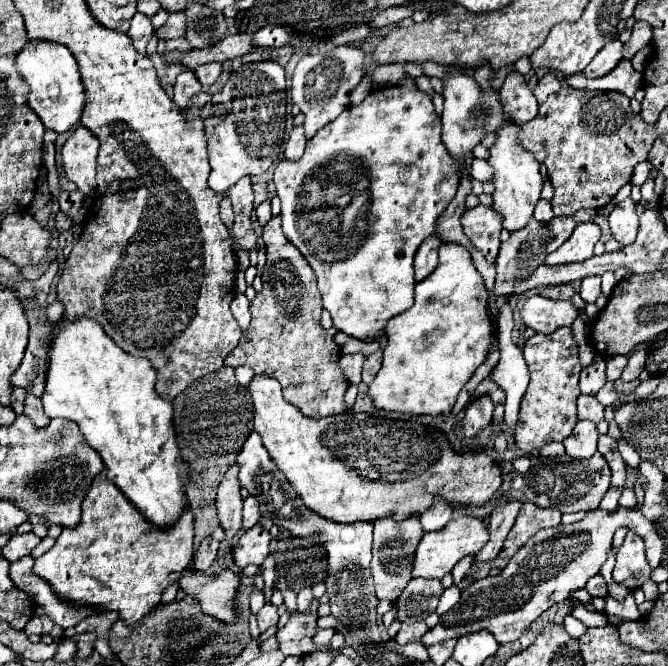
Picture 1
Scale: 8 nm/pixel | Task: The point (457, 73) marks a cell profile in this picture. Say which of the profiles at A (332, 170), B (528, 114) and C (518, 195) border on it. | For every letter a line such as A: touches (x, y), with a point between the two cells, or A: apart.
A: touches (446, 146)
B: touches (502, 105)
C: touches (500, 123)

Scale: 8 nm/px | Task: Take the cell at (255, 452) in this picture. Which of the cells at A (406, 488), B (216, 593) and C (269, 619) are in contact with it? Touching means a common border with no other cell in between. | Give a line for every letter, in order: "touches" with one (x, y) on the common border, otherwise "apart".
A: touches (262, 444)
B: apart
C: apart

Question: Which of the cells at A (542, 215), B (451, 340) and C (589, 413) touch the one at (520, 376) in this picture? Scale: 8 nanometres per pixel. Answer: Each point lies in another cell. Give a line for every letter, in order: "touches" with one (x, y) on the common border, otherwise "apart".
A: apart
B: touches (494, 329)
C: apart

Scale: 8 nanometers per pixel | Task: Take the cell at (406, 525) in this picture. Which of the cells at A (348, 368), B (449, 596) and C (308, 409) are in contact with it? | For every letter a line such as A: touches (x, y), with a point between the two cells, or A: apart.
A: apart
B: apart
C: apart

